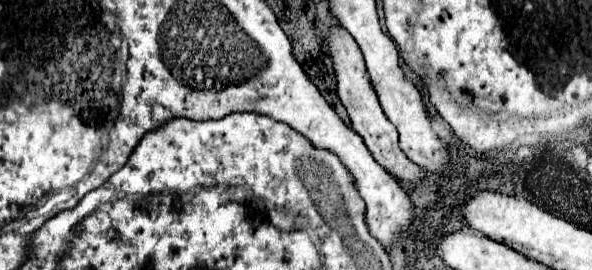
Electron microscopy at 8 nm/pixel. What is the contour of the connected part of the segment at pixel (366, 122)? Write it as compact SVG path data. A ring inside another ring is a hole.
M330 26L324 34L326 44L328 44L328 52L332 58L332 66L334 66L334 74L336 74L336 84L338 84L338 96L344 104L344 108L348 110L348 116L352 120L352 128L362 136L364 144L368 146L368 150L372 152L374 160L378 164L382 164L390 174L394 174L396 178L402 178L406 182L414 182L418 178L422 178L422 170L420 166L416 166L414 162L410 162L404 152L398 148L398 132L396 128L388 122L388 118L384 116L380 102L376 98L376 92L372 90L370 78L368 78L368 70L364 64L364 56L358 48L358 44L354 42L354 38L340 26Z

